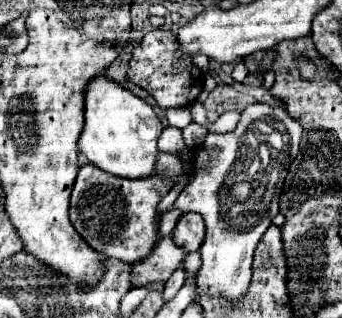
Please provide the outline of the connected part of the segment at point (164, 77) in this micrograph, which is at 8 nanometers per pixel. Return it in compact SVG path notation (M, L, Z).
M151 30L143 36L139 46L135 46L127 70L129 80L147 90L163 110L191 106L203 88L203 72L193 66L189 56L179 56L175 48L179 48L179 44L175 44L173 32Z

